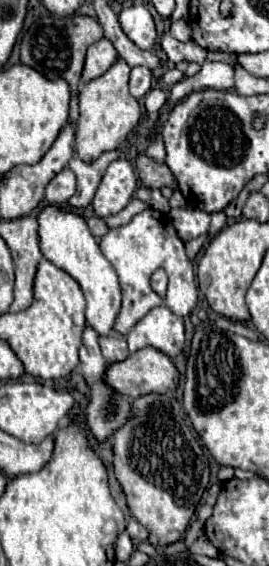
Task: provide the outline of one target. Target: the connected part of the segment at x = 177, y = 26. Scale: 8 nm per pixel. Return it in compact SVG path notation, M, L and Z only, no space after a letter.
M182 18L182 20L178 20L178 22L172 22L172 24L170 24L170 32L172 32L172 36L174 36L176 40L180 40L180 42L192 40L190 26L188 26L188 20L186 20L186 18Z

